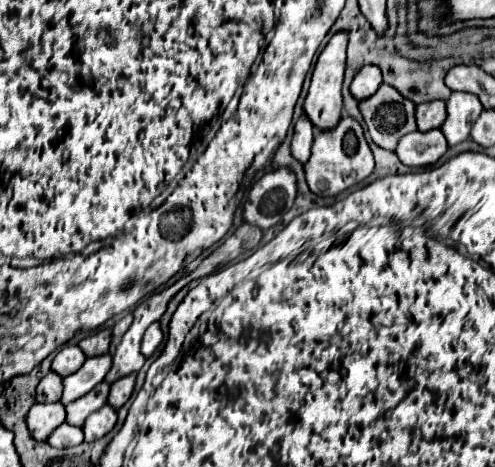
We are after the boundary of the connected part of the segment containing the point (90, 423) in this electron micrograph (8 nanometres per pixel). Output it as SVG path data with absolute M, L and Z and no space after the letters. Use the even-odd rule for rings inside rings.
M104 405L102 409L98 409L86 419L82 429L84 429L86 441L96 441L96 439L102 439L106 433L110 433L114 425L116 425L116 411L110 405Z

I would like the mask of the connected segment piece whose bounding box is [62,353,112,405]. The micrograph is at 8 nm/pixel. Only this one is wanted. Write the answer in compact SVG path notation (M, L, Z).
M98 355L98 357L88 357L86 363L72 375L64 379L64 393L62 393L62 403L70 403L82 395L86 395L90 389L94 389L98 383L104 381L104 375L108 373L112 365L112 357Z

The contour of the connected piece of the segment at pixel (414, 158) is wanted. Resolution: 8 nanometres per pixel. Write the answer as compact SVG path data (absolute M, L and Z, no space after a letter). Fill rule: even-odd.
M440 129L414 131L398 141L396 155L404 165L426 167L426 165L434 165L446 153L446 149L448 143Z

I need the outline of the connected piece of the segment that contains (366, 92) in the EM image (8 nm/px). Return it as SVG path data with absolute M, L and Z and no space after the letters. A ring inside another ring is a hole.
M366 65L366 67L362 67L356 73L356 77L352 81L352 95L358 101L362 101L362 99L374 95L376 89L380 87L380 83L382 83L382 71L380 71L380 67Z

